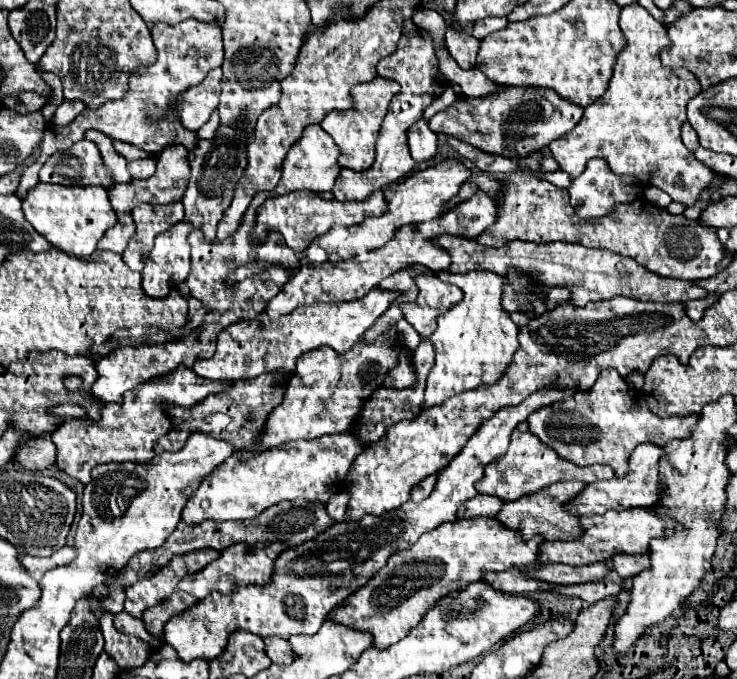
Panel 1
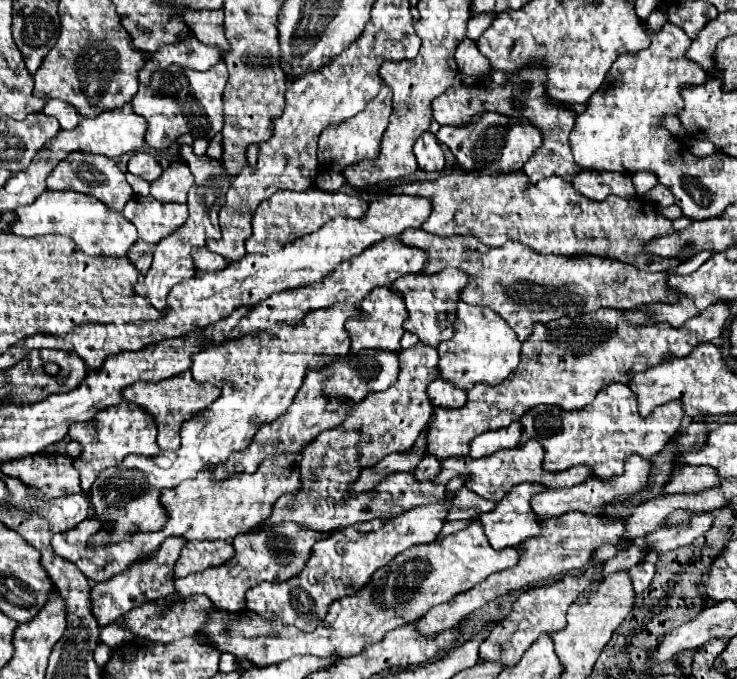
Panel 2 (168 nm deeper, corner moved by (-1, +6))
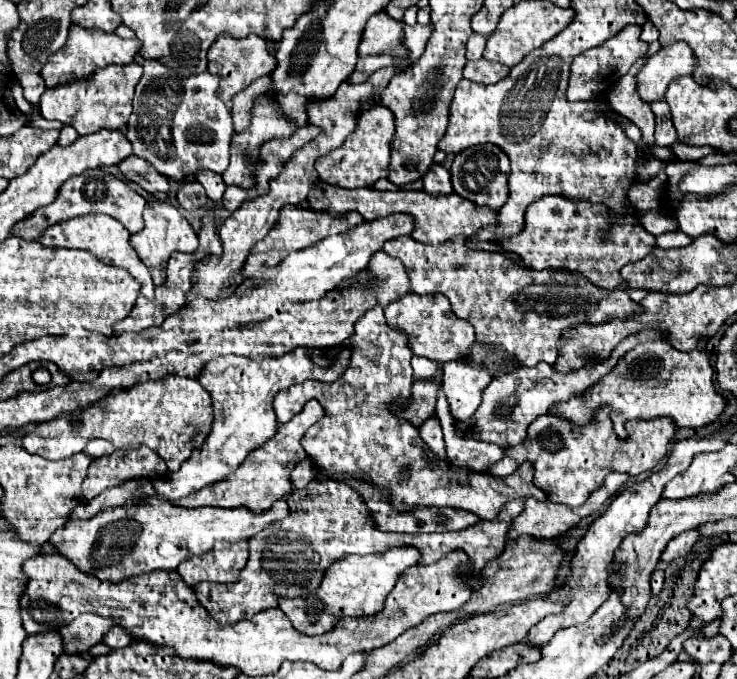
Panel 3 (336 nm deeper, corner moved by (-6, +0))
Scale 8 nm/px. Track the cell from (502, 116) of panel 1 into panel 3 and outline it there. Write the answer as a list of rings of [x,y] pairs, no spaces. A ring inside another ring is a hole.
[[[491,144],[467,148],[459,154],[455,154],[455,160],[451,164],[453,190],[461,198],[467,198],[475,204],[491,206],[495,210],[499,210],[509,198],[507,176],[509,176],[509,158],[507,158],[507,154],[503,154],[503,150],[499,150],[499,146],[491,146]]]

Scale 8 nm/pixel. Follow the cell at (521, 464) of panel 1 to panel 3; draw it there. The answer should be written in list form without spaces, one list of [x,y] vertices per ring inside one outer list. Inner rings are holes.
[[[375,306],[359,322],[355,322],[355,334],[347,340],[351,348],[351,368],[335,382],[307,380],[299,386],[291,386],[275,396],[275,414],[279,424],[289,422],[307,400],[315,398],[325,408],[325,416],[313,424],[303,436],[303,448],[309,458],[325,468],[327,472],[363,474],[365,480],[391,492],[391,502],[397,510],[411,506],[453,506],[475,512],[481,520],[491,520],[499,514],[505,502],[513,498],[537,498],[547,500],[549,494],[533,484],[533,466],[523,462],[513,478],[495,478],[493,474],[471,472],[455,468],[449,462],[435,460],[433,452],[419,438],[409,422],[399,420],[385,404],[411,400],[411,350],[407,350],[407,334],[403,330],[391,330],[385,322],[381,306]],[[421,460],[429,462],[431,468],[417,468]],[[403,468],[411,468],[411,476],[403,476]],[[517,480],[517,482],[515,482]]]

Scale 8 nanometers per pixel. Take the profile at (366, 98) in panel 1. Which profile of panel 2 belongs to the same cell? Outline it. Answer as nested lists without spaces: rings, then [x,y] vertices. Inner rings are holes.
[[[382,86],[382,92],[354,118],[346,120],[346,124],[340,124],[338,128],[326,128],[318,140],[318,160],[320,168],[328,172],[344,170],[346,166],[358,164],[362,160],[374,160],[380,154],[380,140],[384,130],[388,128],[388,118],[392,112],[392,96],[390,88]]]

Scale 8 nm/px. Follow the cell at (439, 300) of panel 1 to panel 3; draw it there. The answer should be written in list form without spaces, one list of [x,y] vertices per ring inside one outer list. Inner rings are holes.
[[[405,294],[385,308],[385,318],[389,326],[399,326],[409,334],[409,348],[415,356],[423,356],[441,364],[463,358],[475,342],[475,332],[471,326],[467,326],[467,322],[453,314],[449,298],[443,298],[443,294]]]

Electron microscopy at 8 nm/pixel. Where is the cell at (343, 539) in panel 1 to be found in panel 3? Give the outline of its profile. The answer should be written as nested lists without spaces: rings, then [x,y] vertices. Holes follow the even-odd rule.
[[[395,546],[383,554],[369,554],[369,556],[355,556],[349,554],[339,562],[333,562],[323,576],[321,586],[315,594],[299,596],[299,598],[279,598],[279,608],[287,614],[293,622],[295,630],[307,636],[317,636],[335,626],[339,618],[345,616],[369,616],[383,608],[385,596],[393,590],[399,574],[407,568],[417,564],[421,558],[421,550],[415,546]]]

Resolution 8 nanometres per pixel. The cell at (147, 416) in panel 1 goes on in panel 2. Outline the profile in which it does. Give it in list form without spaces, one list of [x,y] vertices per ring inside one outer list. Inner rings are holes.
[[[122,404],[118,408],[108,408],[108,412],[100,412],[90,424],[72,424],[68,436],[82,444],[82,456],[74,460],[74,468],[80,472],[80,486],[88,492],[94,480],[110,466],[118,466],[128,454],[144,454],[158,456],[156,444],[156,424],[154,420],[138,406]]]

